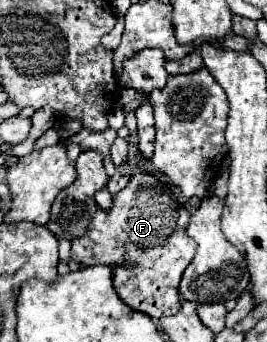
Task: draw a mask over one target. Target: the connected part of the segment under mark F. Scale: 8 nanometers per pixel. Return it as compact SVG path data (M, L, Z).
M135 169L129 185L125 189L121 189L113 199L115 199L113 209L109 213L99 209L89 225L89 231L81 239L73 241L73 247L71 247L73 261L77 261L83 267L113 265L113 287L119 295L119 299L123 303L127 303L131 309L141 311L153 319L175 313L179 309L179 301L181 301L179 281L181 281L185 267L193 259L195 247L197 247L193 243L193 239L189 239L185 233L187 223L189 223L185 205L179 203L179 199L171 193L167 183L159 181L145 169Z

